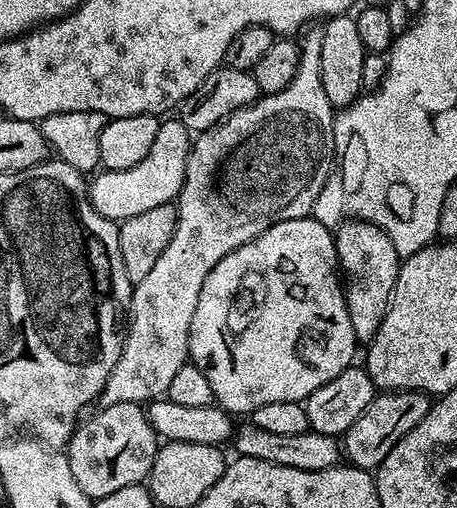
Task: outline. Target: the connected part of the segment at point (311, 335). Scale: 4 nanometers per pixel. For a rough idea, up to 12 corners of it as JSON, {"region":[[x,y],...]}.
{"region":[[283,221],[203,281],[216,406],[301,403],[354,366],[334,232]]}

